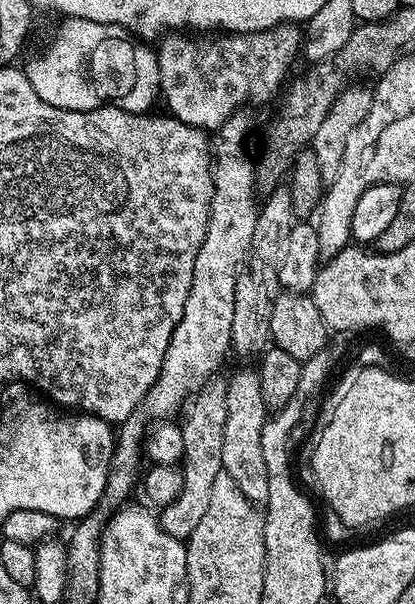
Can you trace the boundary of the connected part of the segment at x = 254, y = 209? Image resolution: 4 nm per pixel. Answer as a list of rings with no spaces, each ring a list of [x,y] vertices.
[[[244,108],[237,110],[211,135],[214,192],[210,200],[206,236],[202,240],[202,248],[198,248],[198,260],[194,260],[190,296],[186,296],[182,320],[174,330],[170,348],[166,348],[166,360],[162,360],[158,380],[140,403],[139,412],[119,423],[114,438],[112,469],[108,472],[108,483],[102,499],[105,507],[116,508],[127,503],[128,493],[135,486],[137,489],[138,475],[142,470],[142,443],[146,438],[142,415],[145,414],[151,420],[168,420],[179,415],[190,395],[197,394],[214,377],[219,371],[216,369],[224,360],[224,353],[229,353],[232,344],[230,324],[234,320],[234,284],[238,284],[238,272],[250,252],[250,240],[254,240],[254,224],[258,213],[254,158],[251,153],[248,155],[247,146],[248,137],[252,134],[252,118],[248,112]]]

